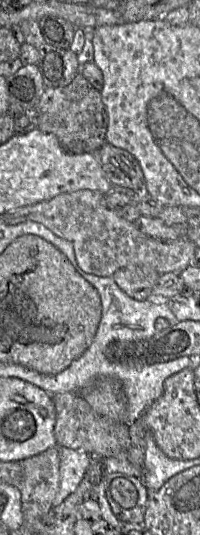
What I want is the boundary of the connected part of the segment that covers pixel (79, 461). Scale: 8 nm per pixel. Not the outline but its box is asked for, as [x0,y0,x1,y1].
[53,447,90,507]

